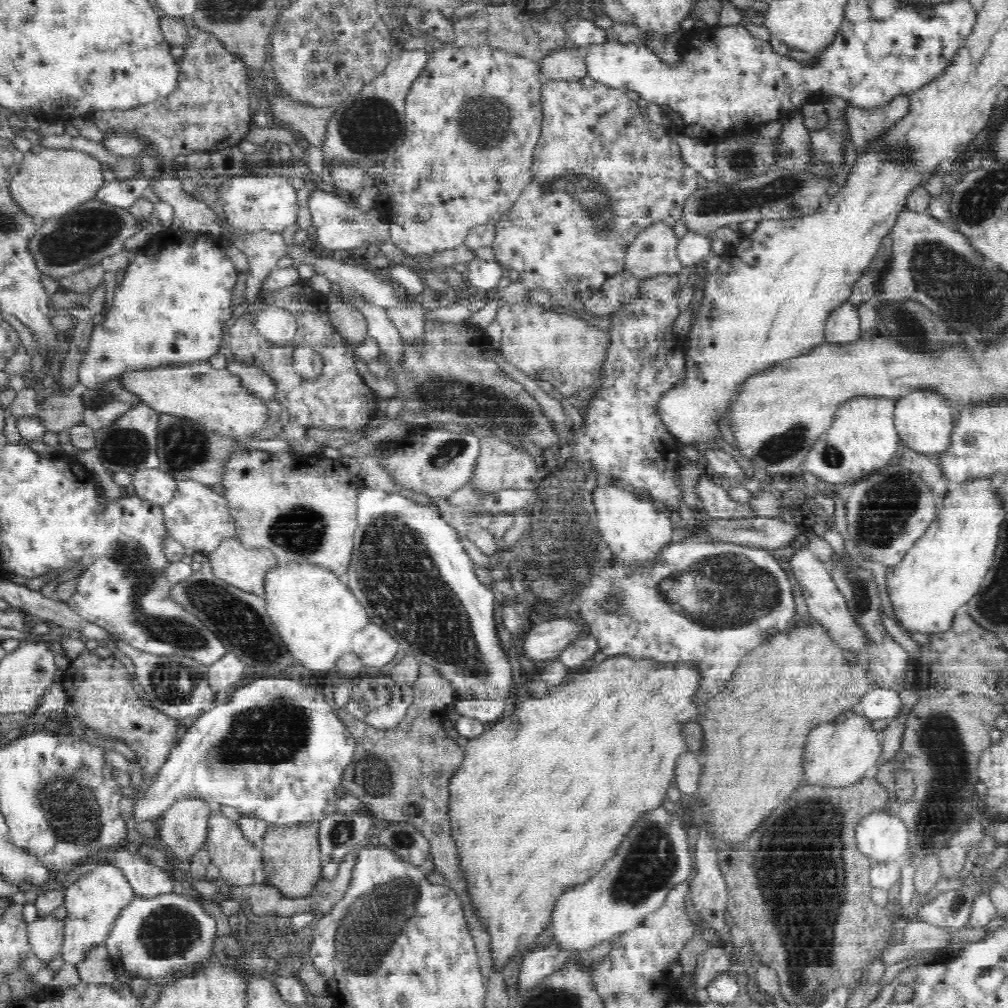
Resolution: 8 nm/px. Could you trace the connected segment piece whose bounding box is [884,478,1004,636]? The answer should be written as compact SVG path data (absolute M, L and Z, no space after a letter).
M990 480L968 482L962 489L950 491L944 498L945 509L940 511L935 522L920 538L915 546L910 548L902 559L894 566L886 568L886 592L888 593L888 610L893 612L892 620L900 626L900 630L908 636L914 634L942 634L952 628L956 612L962 605L967 605L976 597L983 584L984 577L992 569L998 532L1004 518L1004 511L999 507L995 493L990 489Z

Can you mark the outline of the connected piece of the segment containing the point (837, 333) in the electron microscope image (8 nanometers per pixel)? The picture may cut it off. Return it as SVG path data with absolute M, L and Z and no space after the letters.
M848 302L838 306L827 320L825 340L828 343L847 343L856 340L860 334L857 308Z

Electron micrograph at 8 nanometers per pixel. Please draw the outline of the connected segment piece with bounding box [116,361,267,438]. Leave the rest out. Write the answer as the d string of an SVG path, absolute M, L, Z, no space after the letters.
M208 361L185 362L141 369L126 369L116 376L119 385L128 392L135 394L140 401L148 403L161 413L192 417L220 433L234 435L234 437L250 438L254 432L266 426L266 404L254 400L241 387L240 381L234 378L226 369L213 368Z

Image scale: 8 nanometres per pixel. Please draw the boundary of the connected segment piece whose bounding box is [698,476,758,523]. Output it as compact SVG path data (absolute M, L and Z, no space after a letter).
M710 476L702 477L698 482L700 497L704 500L704 507L714 521L735 521L744 523L758 517L756 507L749 502L734 500L728 495L726 485L718 486L712 482Z

